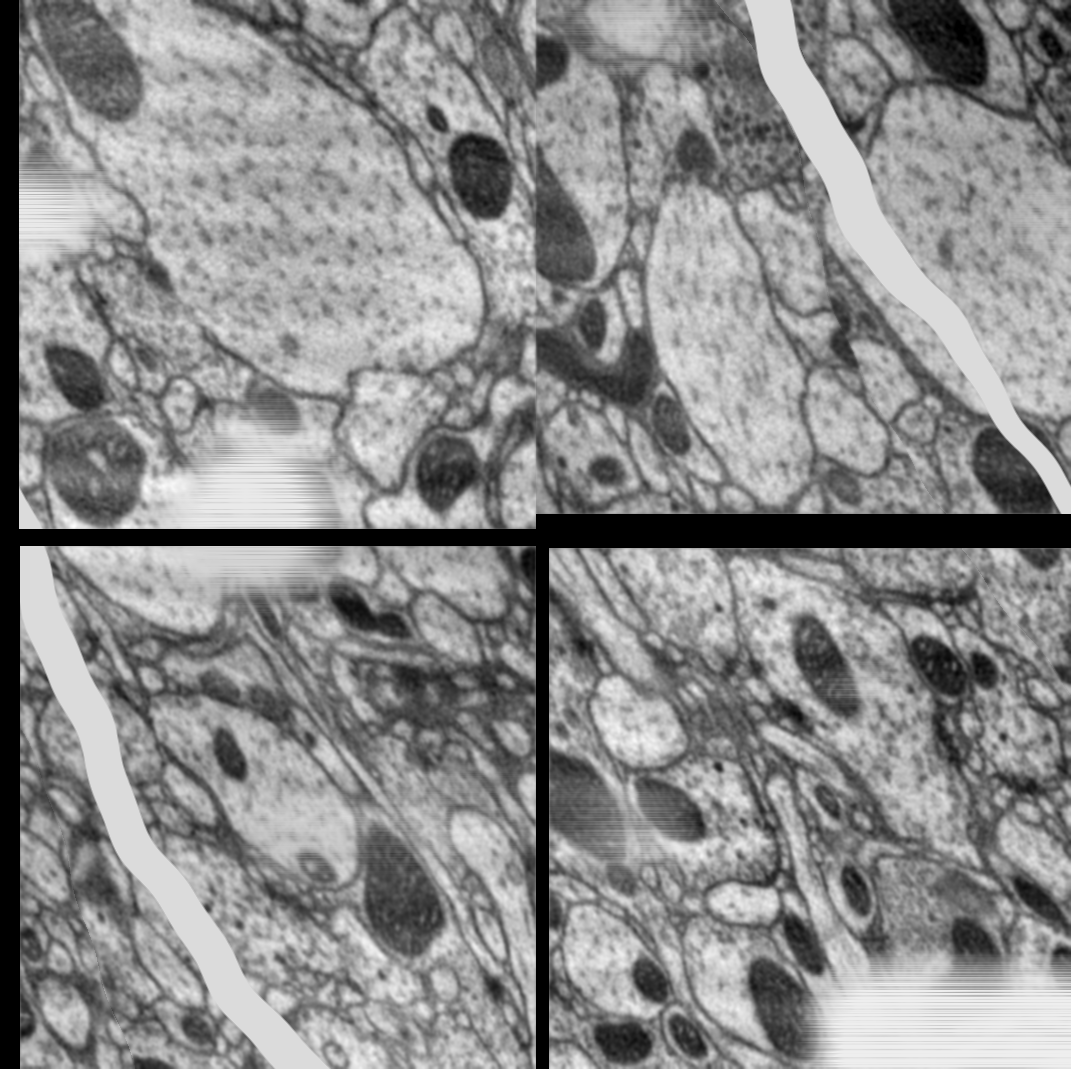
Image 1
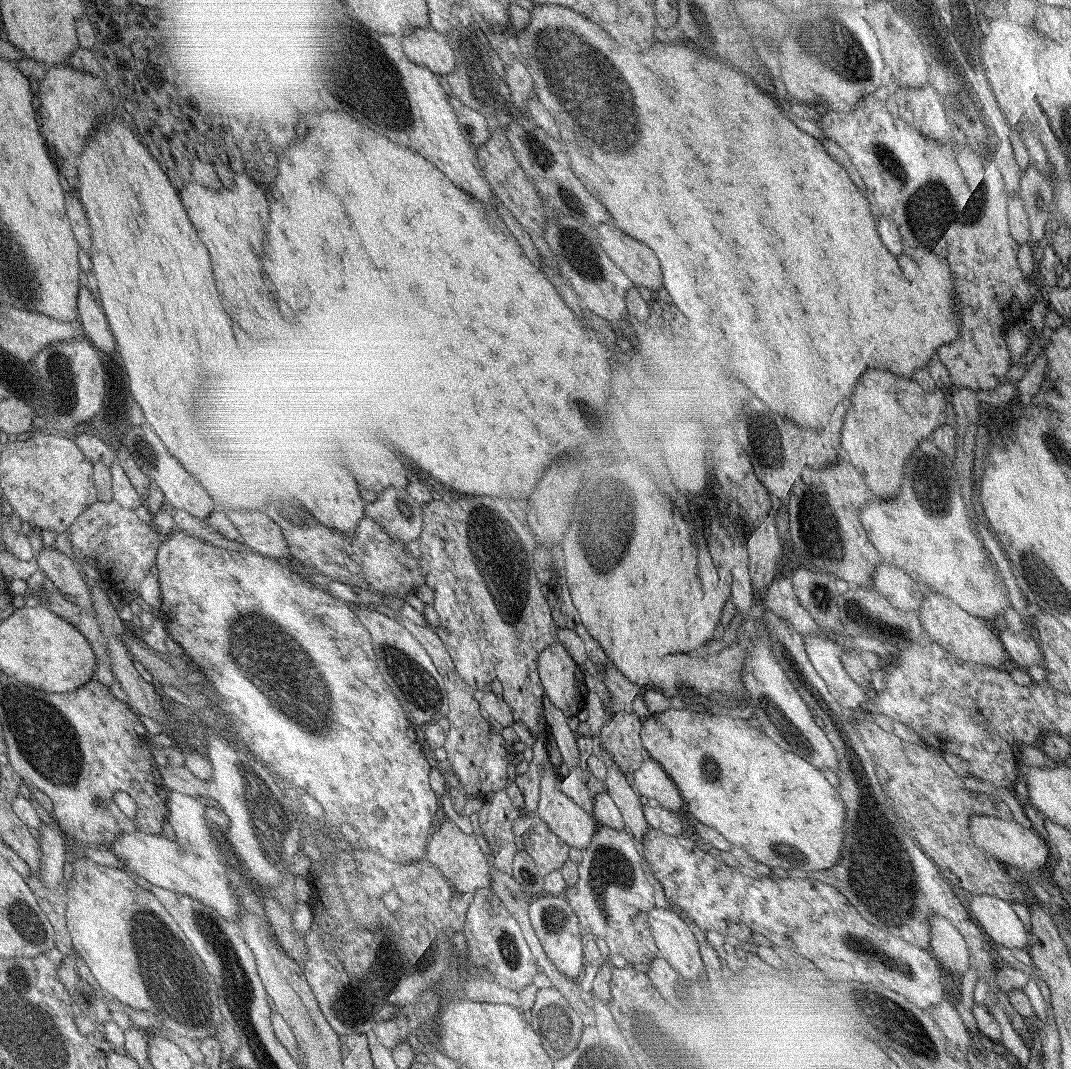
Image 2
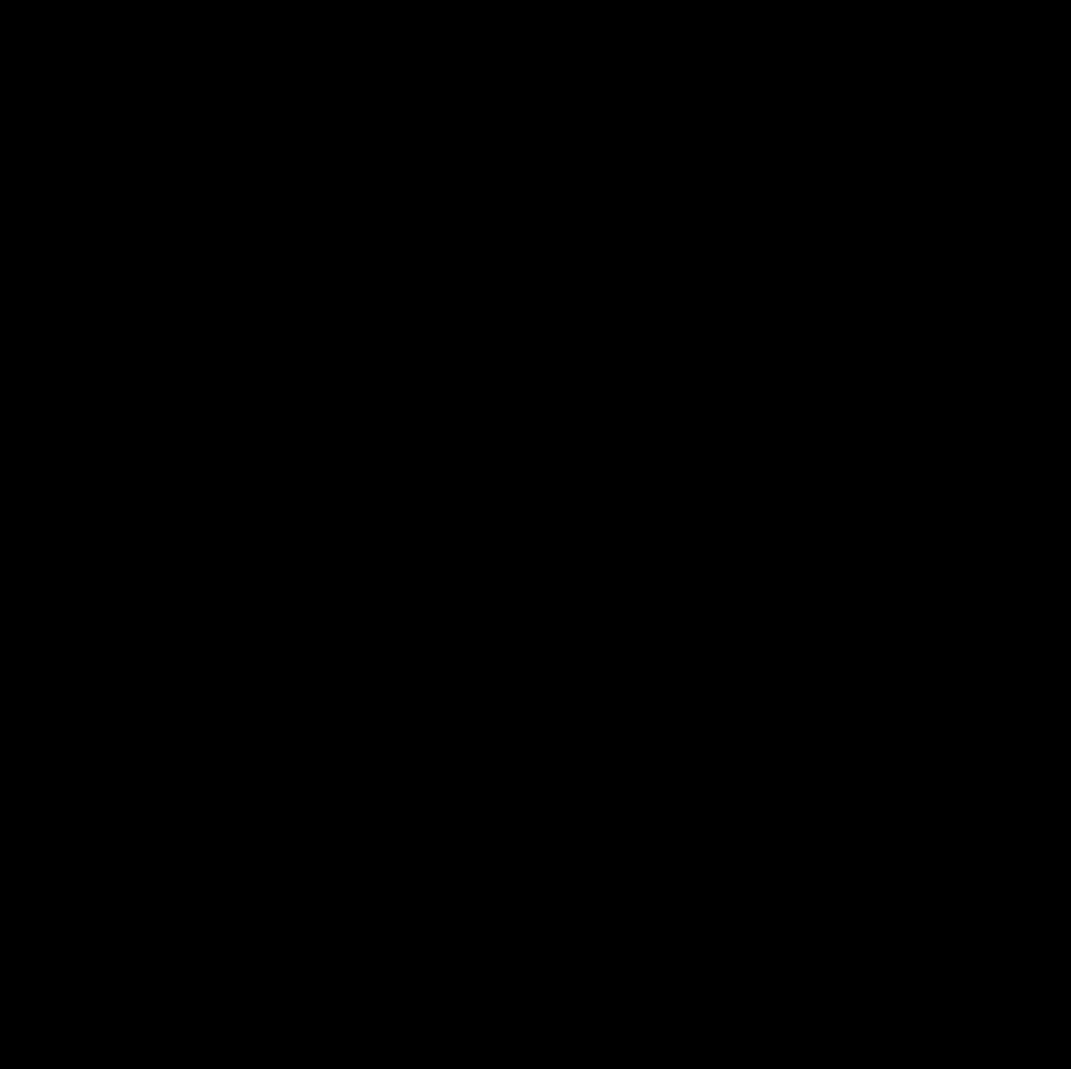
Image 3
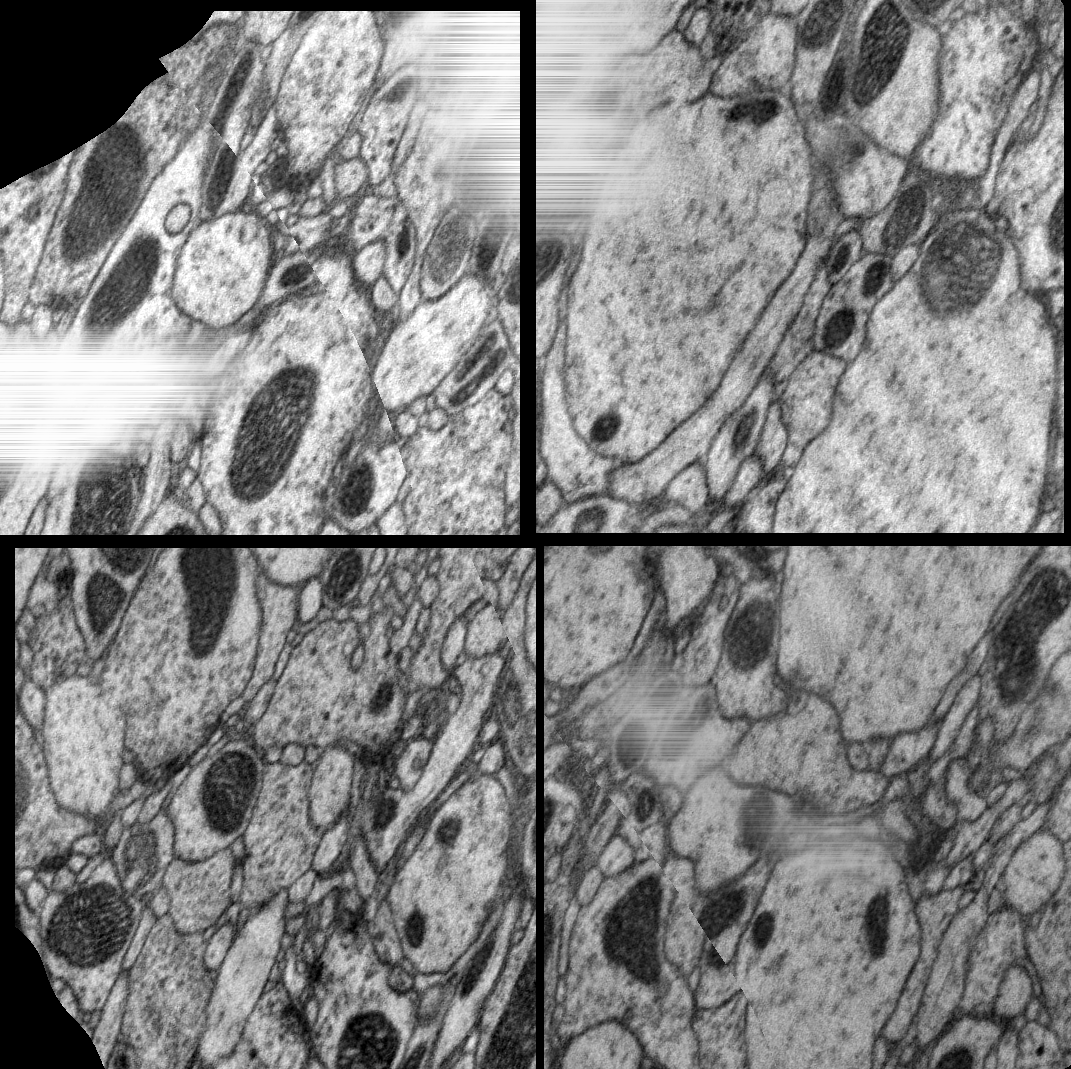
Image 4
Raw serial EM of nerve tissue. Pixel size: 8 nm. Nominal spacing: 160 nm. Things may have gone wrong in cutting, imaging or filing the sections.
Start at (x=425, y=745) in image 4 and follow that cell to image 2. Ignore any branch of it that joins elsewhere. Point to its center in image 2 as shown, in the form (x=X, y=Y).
(x=650, y=781)

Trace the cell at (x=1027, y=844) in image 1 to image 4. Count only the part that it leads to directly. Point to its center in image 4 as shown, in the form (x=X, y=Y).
(x=279, y=606)

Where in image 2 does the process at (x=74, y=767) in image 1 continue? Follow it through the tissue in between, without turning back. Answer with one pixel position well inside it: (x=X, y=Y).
(x=620, y=734)

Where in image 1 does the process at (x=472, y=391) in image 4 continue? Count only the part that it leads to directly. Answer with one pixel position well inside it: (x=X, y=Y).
(x=916, y=423)

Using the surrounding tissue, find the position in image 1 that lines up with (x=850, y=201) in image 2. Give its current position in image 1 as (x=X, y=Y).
(x=374, y=147)

